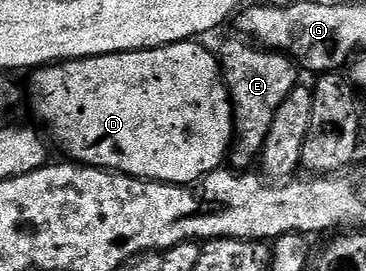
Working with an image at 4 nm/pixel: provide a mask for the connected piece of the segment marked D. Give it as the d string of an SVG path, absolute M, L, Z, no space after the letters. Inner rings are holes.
M183 40L181 44L168 44L164 48L144 48L140 52L115 52L109 56L88 56L84 60L65 60L37 68L32 76L32 104L36 112L50 124L61 139L60 144L75 163L90 168L106 168L136 176L139 180L161 180L164 184L195 184L196 181L221 167L229 159L234 129L232 127L232 98L224 85L224 74L217 53L203 48L203 43Z

